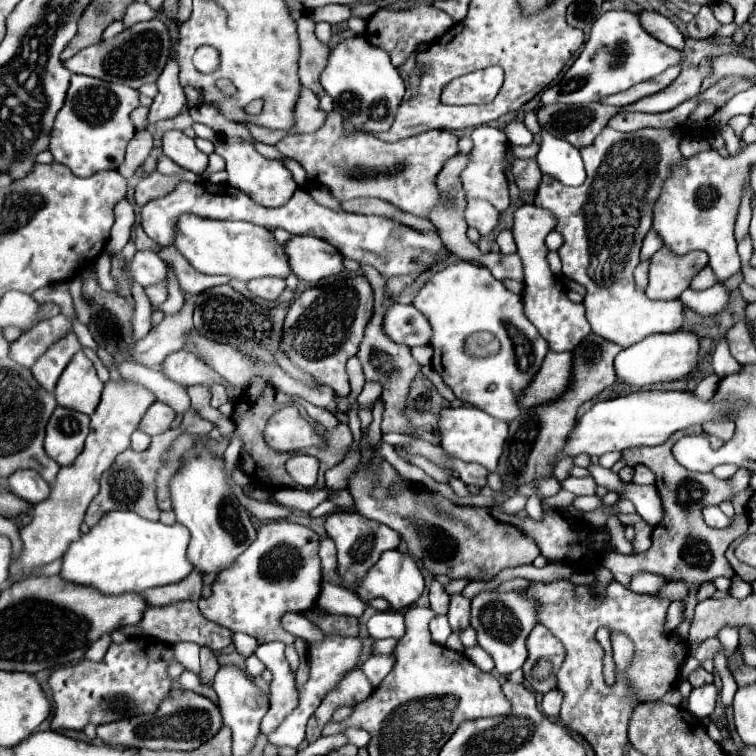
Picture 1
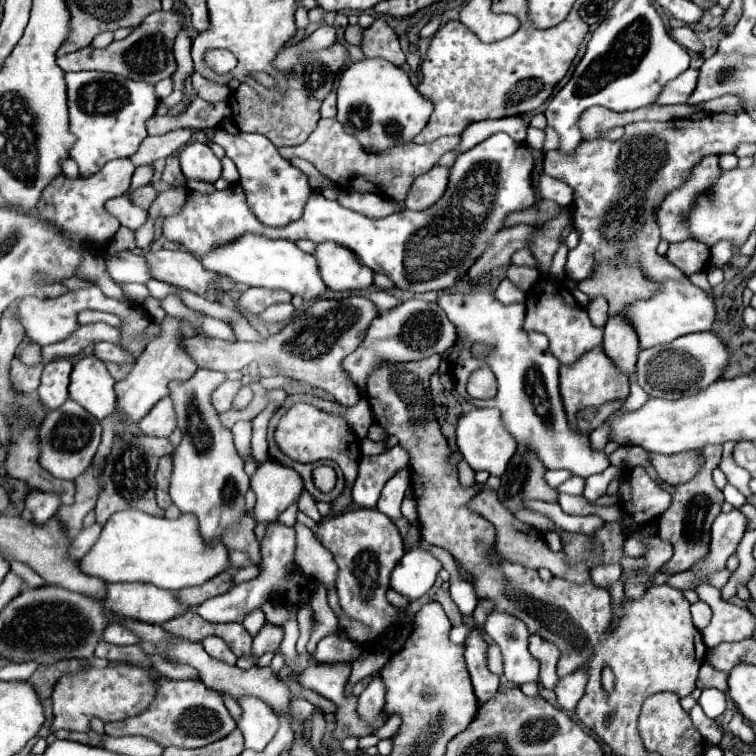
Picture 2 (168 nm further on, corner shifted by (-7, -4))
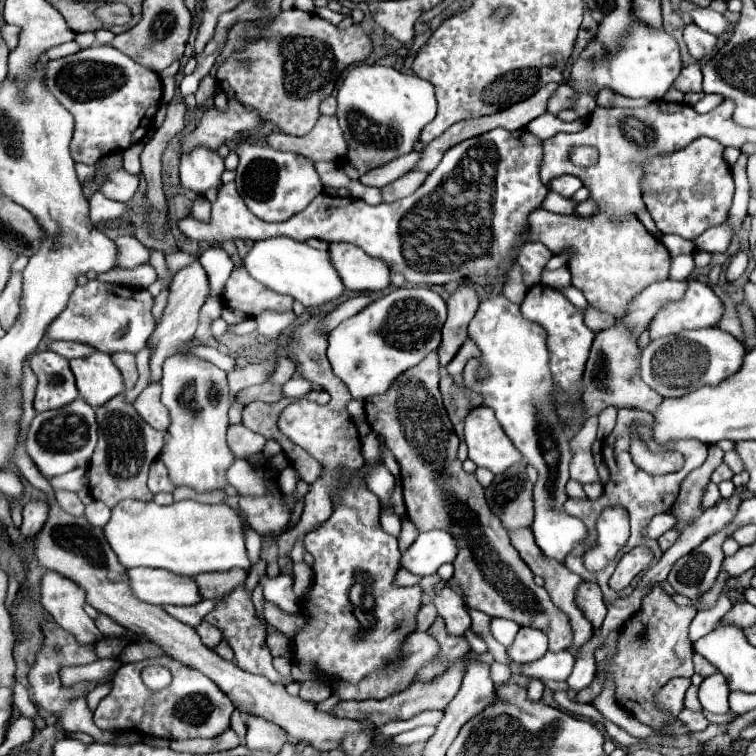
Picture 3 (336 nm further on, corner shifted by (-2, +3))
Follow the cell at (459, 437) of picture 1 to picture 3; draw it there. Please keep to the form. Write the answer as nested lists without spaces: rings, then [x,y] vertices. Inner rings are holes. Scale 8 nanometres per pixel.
[[[490,407],[472,409],[466,417],[464,441],[468,445],[468,457],[494,475],[500,475],[504,469],[522,461],[522,455],[512,445]]]

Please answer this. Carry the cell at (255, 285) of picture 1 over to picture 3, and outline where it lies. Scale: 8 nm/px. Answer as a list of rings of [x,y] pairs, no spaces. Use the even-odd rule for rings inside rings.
[[[236,265],[222,291],[224,305],[242,311],[246,317],[256,317],[264,311],[292,311],[292,297],[278,295],[260,285],[242,265]]]

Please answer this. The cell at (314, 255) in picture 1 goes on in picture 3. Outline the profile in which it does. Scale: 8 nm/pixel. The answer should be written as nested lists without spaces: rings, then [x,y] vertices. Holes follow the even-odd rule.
[[[330,243],[330,257],[348,291],[382,291],[390,285],[388,265],[376,257],[368,257],[356,245]]]

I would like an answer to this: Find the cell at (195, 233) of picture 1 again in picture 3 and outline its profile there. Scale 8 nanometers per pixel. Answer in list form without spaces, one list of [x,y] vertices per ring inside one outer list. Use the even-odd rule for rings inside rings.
[[[272,237],[266,241],[256,241],[244,257],[244,265],[256,281],[280,295],[290,295],[304,307],[320,307],[342,297],[342,293],[346,291],[340,281],[340,275],[336,273],[328,257],[328,251],[314,249],[308,243],[300,243],[290,237]]]

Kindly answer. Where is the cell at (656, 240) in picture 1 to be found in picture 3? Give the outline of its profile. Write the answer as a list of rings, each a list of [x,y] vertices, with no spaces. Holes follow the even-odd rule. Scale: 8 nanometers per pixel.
[[[700,137],[688,147],[666,153],[664,157],[652,157],[652,161],[644,165],[644,177],[640,179],[642,197],[662,233],[674,233],[692,241],[706,229],[728,219],[734,197],[734,179],[722,151],[724,147],[718,141]]]

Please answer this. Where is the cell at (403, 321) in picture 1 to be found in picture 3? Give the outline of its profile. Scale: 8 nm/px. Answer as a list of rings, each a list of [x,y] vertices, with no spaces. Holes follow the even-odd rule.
[[[400,287],[342,321],[328,335],[332,371],[348,385],[354,399],[386,393],[400,373],[436,351],[446,321],[446,301],[428,287]]]

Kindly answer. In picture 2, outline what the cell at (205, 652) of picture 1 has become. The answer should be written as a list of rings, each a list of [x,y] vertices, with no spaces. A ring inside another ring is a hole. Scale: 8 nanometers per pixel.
[[[209,636],[209,638],[205,638],[201,644],[203,644],[205,652],[207,652],[211,658],[215,658],[215,660],[223,660],[223,662],[227,662],[227,664],[235,664],[237,656],[227,648],[227,644],[225,644],[221,638],[217,638],[217,636]]]

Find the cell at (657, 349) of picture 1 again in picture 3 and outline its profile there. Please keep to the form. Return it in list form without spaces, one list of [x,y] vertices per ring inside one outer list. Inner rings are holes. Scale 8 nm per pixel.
[[[720,327],[682,331],[646,345],[642,351],[642,379],[664,397],[682,397],[704,385],[716,387],[724,379],[732,377],[732,373],[738,373],[744,355],[744,343]]]

